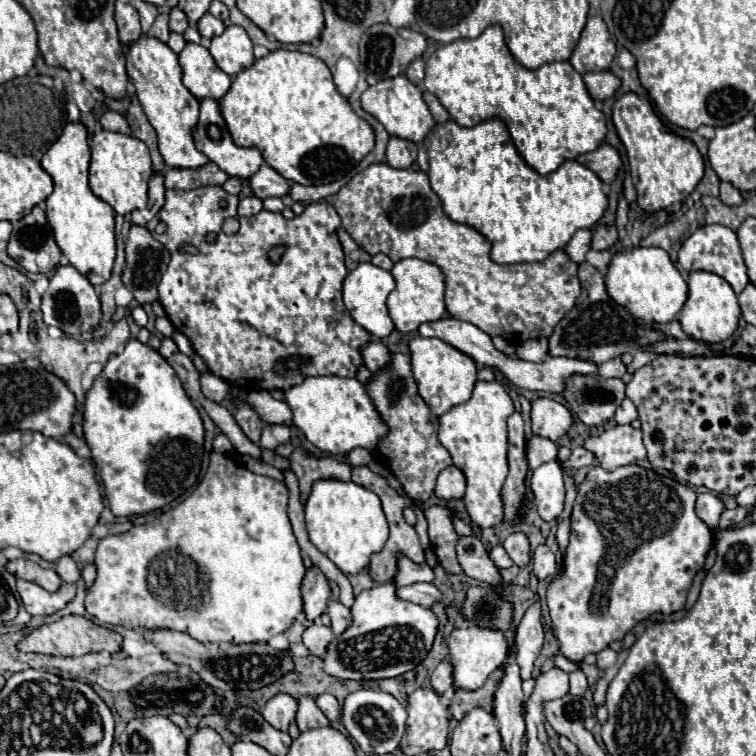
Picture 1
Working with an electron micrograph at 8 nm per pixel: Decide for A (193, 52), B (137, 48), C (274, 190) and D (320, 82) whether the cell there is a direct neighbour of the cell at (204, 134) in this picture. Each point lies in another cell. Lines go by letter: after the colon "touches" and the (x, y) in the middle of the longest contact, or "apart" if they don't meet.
A: touches (209, 99)
B: touches (194, 133)
C: touches (256, 171)
D: touches (232, 137)

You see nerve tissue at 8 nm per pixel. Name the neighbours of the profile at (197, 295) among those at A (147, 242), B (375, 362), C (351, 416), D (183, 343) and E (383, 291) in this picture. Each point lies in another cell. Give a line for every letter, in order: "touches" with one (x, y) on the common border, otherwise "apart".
A: touches (168, 261)
B: touches (362, 352)
C: touches (319, 376)
D: touches (187, 338)
E: touches (349, 312)

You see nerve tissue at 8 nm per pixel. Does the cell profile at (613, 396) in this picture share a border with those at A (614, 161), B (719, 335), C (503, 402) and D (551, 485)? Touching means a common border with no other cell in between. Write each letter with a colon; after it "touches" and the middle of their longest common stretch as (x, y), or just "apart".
A: apart
B: apart
C: apart
D: apart

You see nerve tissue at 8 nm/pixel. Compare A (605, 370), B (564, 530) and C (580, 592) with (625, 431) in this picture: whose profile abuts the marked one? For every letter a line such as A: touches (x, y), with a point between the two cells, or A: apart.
A: apart
B: apart
C: touches (617, 466)

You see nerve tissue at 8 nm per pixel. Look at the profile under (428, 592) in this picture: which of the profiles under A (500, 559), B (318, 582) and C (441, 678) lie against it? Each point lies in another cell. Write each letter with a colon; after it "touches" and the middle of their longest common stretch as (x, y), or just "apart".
A: apart
B: apart
C: apart

